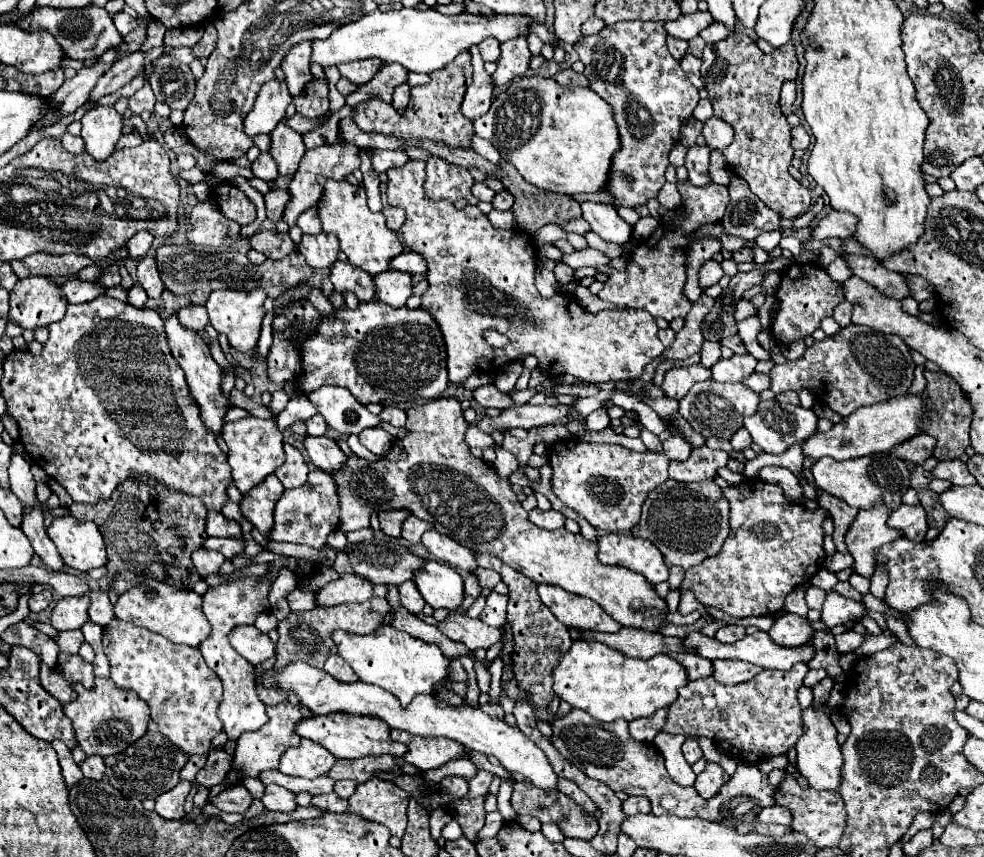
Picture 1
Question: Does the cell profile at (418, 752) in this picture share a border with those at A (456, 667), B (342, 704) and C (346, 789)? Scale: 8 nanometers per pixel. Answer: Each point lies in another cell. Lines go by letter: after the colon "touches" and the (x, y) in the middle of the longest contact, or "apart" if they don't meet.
A: apart
B: touches (430, 736)
C: apart

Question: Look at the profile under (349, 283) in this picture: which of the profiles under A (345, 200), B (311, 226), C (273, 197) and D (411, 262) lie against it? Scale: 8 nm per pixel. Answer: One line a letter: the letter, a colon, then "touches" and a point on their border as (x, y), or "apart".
A: touches (359, 268)
B: apart
C: apart
D: apart

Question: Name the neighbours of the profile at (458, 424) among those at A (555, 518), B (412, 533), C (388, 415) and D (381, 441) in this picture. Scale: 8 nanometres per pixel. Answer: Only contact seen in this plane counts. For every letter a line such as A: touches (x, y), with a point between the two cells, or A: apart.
A: touches (542, 527)
B: touches (423, 519)
C: touches (406, 419)
D: touches (387, 450)

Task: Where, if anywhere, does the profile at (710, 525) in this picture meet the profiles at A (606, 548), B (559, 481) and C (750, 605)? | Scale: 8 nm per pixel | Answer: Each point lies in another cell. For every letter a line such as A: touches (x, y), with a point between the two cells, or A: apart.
A: touches (654, 545)
B: touches (644, 501)
C: touches (726, 536)

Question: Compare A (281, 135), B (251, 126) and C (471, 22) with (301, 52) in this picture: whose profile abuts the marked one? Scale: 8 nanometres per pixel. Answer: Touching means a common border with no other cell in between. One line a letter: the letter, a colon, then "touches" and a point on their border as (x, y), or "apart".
A: apart
B: touches (288, 89)
C: touches (309, 51)

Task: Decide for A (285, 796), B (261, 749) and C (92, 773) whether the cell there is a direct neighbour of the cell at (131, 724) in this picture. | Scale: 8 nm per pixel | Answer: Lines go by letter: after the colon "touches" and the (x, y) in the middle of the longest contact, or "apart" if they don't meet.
A: apart
B: apart
C: touches (96, 755)

